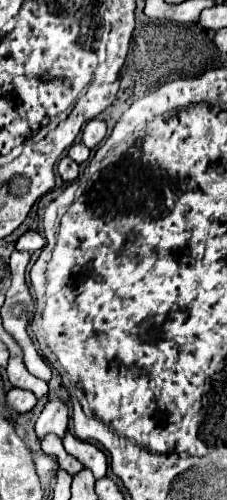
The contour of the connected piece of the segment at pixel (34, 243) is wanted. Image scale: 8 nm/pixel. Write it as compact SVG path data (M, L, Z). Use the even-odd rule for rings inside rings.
M35 230L25 232L25 234L19 238L19 242L17 242L17 250L27 250L27 252L37 252L37 250L41 250L43 246L45 246L45 238L43 238L39 232L35 232Z

